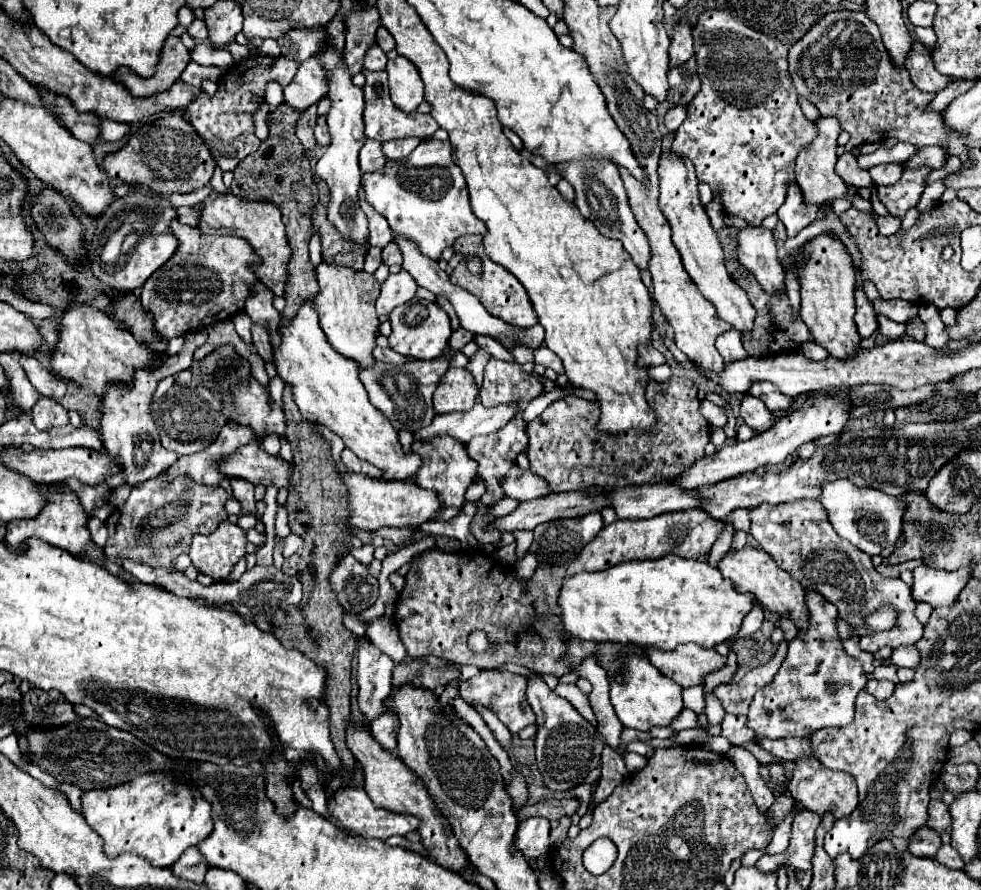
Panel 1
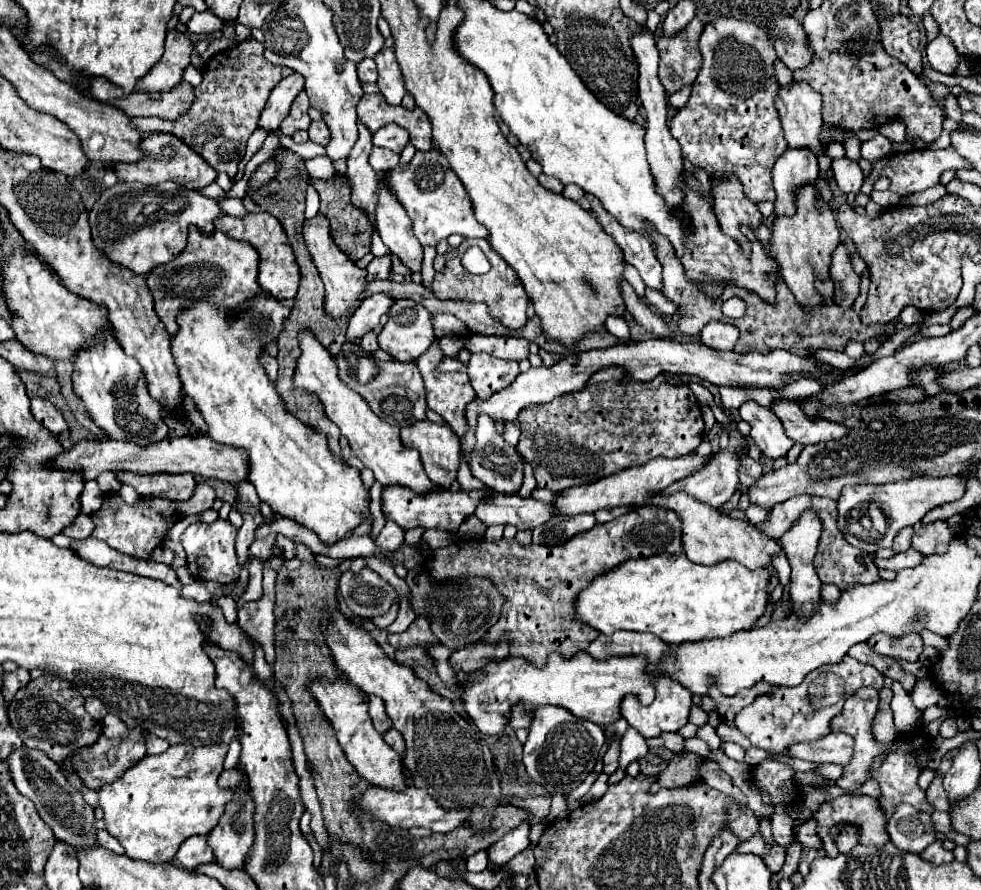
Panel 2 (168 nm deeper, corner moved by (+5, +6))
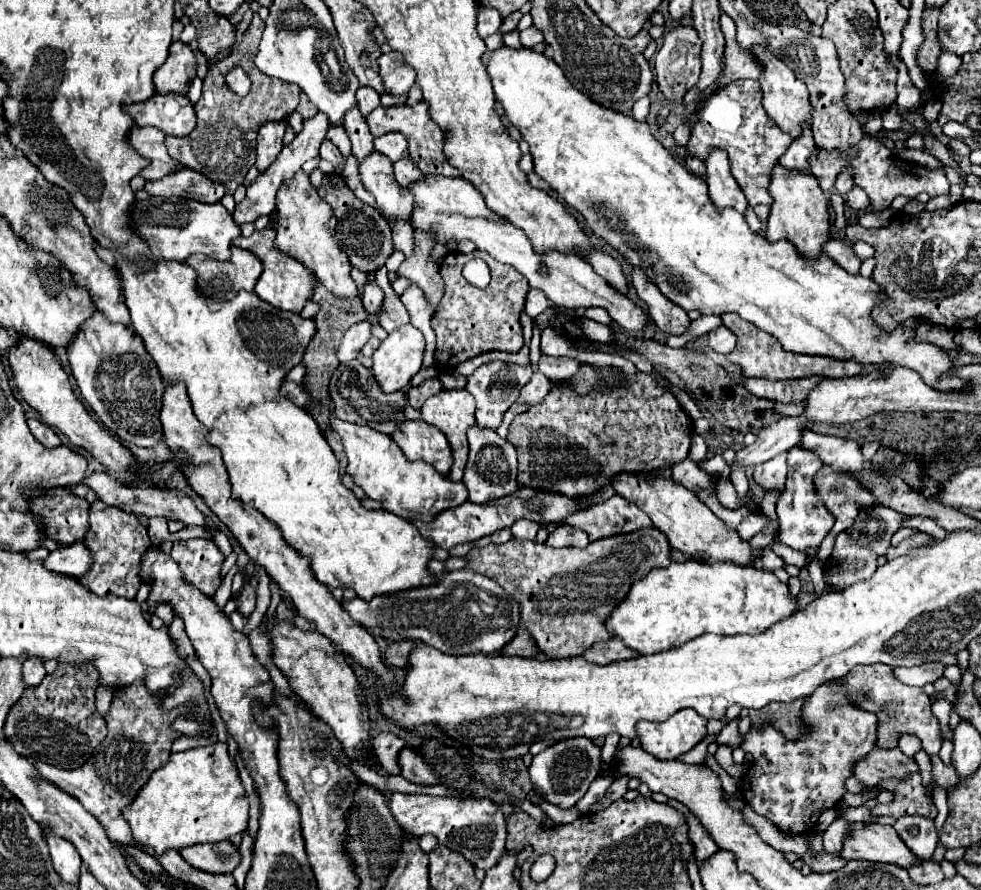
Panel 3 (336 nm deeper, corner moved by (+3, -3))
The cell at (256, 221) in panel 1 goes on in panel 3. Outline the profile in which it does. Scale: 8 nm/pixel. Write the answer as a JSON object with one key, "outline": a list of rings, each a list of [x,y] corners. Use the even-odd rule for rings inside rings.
{"outline":[[[268,226],[264,230],[256,230],[250,238],[240,236],[240,238],[234,240],[234,246],[242,248],[242,250],[250,250],[252,254],[256,254],[262,260],[264,272],[262,272],[262,276],[260,276],[254,292],[262,300],[266,300],[268,304],[272,304],[272,306],[276,306],[280,310],[290,310],[294,314],[300,314],[302,308],[304,308],[304,304],[312,298],[316,278],[312,276],[312,272],[306,266],[302,266],[294,258],[290,258],[290,256],[286,256],[286,254],[282,254],[282,252],[278,252],[274,248],[274,230]]]}

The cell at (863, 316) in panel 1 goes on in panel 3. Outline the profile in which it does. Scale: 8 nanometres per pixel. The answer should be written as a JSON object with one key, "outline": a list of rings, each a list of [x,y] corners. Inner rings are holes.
{"outline":[[[830,238],[824,246],[824,252],[842,268],[846,268],[850,274],[858,274],[862,260],[854,254],[854,250],[850,248],[850,244],[846,240],[840,238]]]}

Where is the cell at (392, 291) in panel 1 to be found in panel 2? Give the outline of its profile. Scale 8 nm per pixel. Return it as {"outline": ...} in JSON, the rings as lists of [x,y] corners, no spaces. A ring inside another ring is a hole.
{"outline":[[[374,293],[374,295],[366,297],[362,301],[362,305],[356,309],[356,313],[350,317],[346,337],[350,341],[354,341],[356,337],[362,337],[368,331],[372,331],[380,323],[380,317],[384,313],[388,313],[392,303],[394,303],[392,297],[384,297],[384,293]]]}

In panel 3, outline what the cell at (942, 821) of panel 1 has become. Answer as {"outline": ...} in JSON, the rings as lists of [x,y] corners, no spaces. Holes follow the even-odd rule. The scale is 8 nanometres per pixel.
{"outline":[[[932,754],[930,758],[932,758],[932,764],[934,764],[932,776],[934,776],[934,780],[938,782],[938,786],[942,786],[942,788],[946,788],[946,790],[952,788],[952,786],[956,786],[956,784],[958,784],[958,774],[956,774],[954,766],[952,766],[952,764],[944,764],[938,754]]]}

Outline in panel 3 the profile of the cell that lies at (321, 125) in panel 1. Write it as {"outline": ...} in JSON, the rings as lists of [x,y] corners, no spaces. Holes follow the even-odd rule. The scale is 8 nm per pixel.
{"outline":[[[324,140],[324,142],[322,142],[322,146],[320,146],[320,158],[330,160],[334,166],[342,162],[342,154],[340,154],[340,150],[338,150],[330,140]]]}

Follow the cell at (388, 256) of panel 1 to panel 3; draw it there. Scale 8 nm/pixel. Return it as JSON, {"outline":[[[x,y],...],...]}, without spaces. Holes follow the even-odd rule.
{"outline":[[[368,282],[366,286],[364,286],[364,292],[362,292],[362,304],[364,304],[364,310],[366,310],[366,314],[368,314],[368,322],[372,322],[372,324],[376,324],[376,312],[380,310],[380,306],[382,306],[382,298],[384,298],[384,292],[378,288],[378,284],[376,282]]]}

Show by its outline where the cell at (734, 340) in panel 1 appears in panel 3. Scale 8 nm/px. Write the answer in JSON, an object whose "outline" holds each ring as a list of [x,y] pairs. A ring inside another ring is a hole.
{"outline":[[[726,326],[710,330],[708,340],[710,340],[710,346],[720,354],[730,354],[734,350],[734,346],[736,346],[736,338]]]}

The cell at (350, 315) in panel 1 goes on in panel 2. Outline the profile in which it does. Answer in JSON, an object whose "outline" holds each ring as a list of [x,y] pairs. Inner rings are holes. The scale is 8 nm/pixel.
{"outline":[[[316,215],[312,221],[304,221],[304,241],[306,247],[312,255],[312,261],[326,285],[326,297],[324,297],[324,311],[328,313],[328,317],[332,319],[340,319],[342,315],[352,315],[356,311],[356,307],[362,303],[360,295],[366,291],[368,287],[368,279],[366,279],[366,269],[360,269],[352,259],[344,257],[344,253],[334,245],[332,237],[330,237],[330,229],[328,229],[328,219],[324,215]]]}

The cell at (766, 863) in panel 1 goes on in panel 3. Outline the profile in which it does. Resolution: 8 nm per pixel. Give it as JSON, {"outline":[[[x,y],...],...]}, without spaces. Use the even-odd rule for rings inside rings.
{"outline":[[[844,818],[834,820],[824,832],[824,850],[840,854],[840,850],[844,846],[844,840],[846,840],[846,830],[850,830],[848,820],[844,820]]]}

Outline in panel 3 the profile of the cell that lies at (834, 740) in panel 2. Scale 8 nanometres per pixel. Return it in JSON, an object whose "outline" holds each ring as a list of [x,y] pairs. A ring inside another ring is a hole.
{"outline":[[[874,746],[872,752],[854,766],[856,778],[868,786],[878,786],[890,778],[906,778],[914,772],[920,772],[918,764],[914,758],[904,756],[900,748],[882,750]]]}

